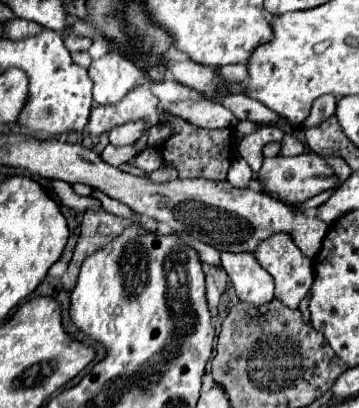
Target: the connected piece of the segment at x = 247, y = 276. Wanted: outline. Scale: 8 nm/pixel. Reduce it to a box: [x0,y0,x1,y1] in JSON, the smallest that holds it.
[222,253,274,307]

